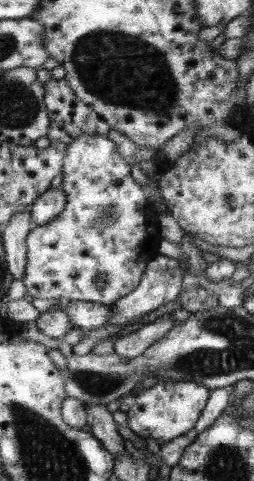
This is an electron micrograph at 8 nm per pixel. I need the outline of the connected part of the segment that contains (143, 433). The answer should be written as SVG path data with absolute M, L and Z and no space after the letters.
M160 380L145 393L135 396L135 404L127 411L128 427L140 438L151 437L161 445L166 444L195 427L209 391L199 382Z

